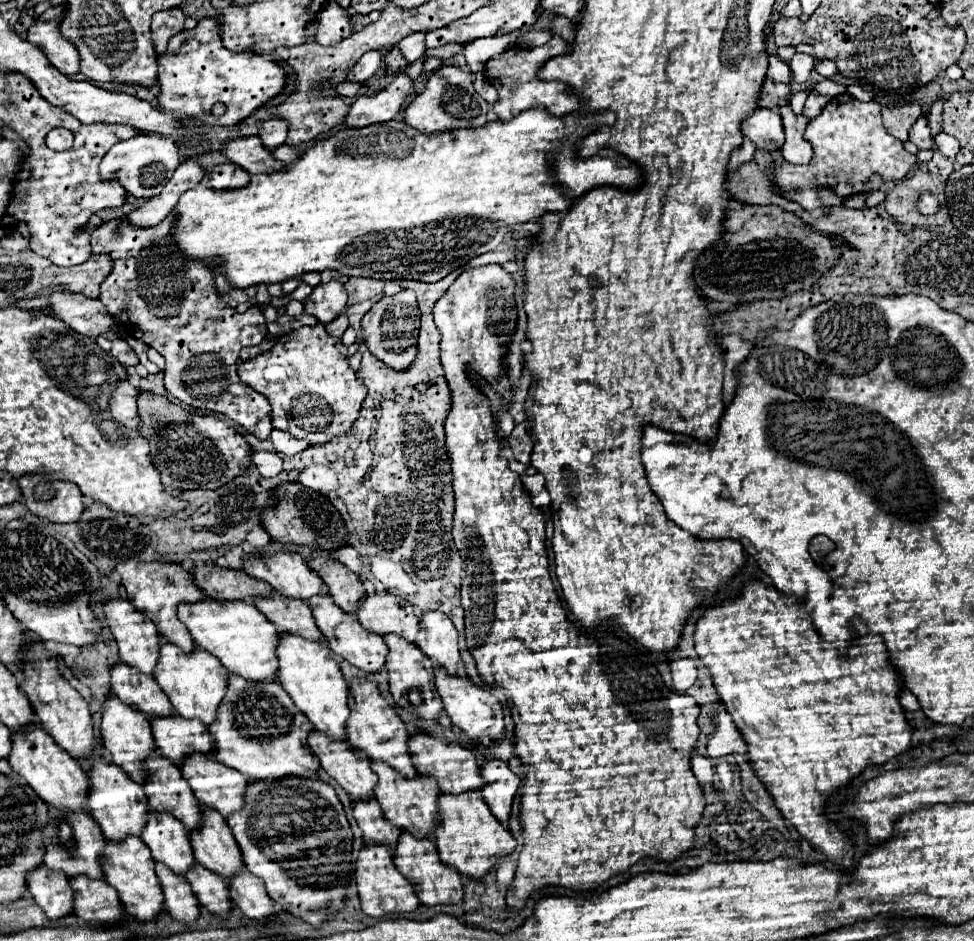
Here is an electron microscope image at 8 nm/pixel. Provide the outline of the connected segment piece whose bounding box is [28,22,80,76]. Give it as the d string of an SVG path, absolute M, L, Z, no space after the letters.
M36 22L28 28L28 42L32 42L34 46L40 46L48 58L48 62L52 62L52 66L56 66L56 70L60 70L62 74L70 76L78 72L78 50L66 40L62 38L60 30L58 30L58 22Z

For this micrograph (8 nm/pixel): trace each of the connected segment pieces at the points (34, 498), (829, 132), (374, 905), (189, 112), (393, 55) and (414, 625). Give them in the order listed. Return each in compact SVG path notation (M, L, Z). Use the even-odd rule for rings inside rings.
M24 474L18 478L28 510L48 522L70 524L80 520L84 510L82 492L76 484L44 474Z
M848 94L832 98L826 108L810 120L804 138L814 148L814 158L808 166L794 166L784 162L782 166L774 166L774 184L782 196L788 200L798 202L808 212L824 210L824 204L816 198L816 192L802 192L802 190L816 190L816 188L832 188L838 196L846 198L852 194L862 192L862 184L878 172L884 182L900 180L910 168L916 164L916 156L902 148L902 142L890 136L882 124L878 102L860 102Z
M364 846L356 860L356 884L358 896L362 902L362 910L368 916L388 916L394 910L416 910L420 900L412 890L410 882L396 870L392 854L386 846Z
M222 14L202 18L196 28L172 36L166 54L158 56L158 104L162 110L196 126L234 126L276 96L284 86L284 72L268 54L232 52L224 48L220 28ZM216 102L226 104L226 114L222 118L210 114L210 108Z
M394 46L388 54L386 54L386 58L384 58L384 64L388 66L388 72L398 72L398 70L402 70L408 62L404 60L404 56L400 54L400 50L398 50L398 46Z
M394 594L364 596L356 616L366 630L380 636L396 634L408 642L414 642L416 634L422 630L420 618L414 614L412 604Z

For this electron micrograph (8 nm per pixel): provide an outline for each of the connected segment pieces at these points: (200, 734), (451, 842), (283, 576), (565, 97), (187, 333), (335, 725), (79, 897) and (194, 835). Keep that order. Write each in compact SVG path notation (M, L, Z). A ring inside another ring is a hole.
M178 714L152 718L152 734L160 754L180 764L190 750L212 754L212 736L200 720L184 720Z
M470 790L468 794L460 796L442 794L438 806L440 806L440 828L436 830L434 836L440 860L446 866L454 866L454 870L458 870L460 874L480 880L496 866L498 860L502 860L514 850L516 838L492 816L488 804L480 798L480 792Z
M278 552L264 560L250 558L244 564L244 570L250 576L268 582L286 598L300 598L308 602L312 596L324 592L322 578L310 570L296 552Z
M554 36L550 38L550 42L546 42L544 46L538 48L508 48L502 54L490 58L484 66L484 74L488 76L488 80L496 86L498 90L498 100L492 104L492 110L496 112L498 120L508 122L510 118L516 118L520 112L530 110L532 106L544 106L552 116L564 116L564 114L572 114L580 108L578 96L562 82L542 82L536 78L538 68L552 56L556 54L564 54L564 50L568 52L568 44L560 38Z
M168 214L168 218L164 218L164 222L152 226L148 230L138 230L138 228L132 228L128 222L124 222L122 216L118 216L114 220L104 222L100 228L96 228L92 232L92 250L110 252L110 258L114 260L112 274L108 274L108 278L102 282L100 300L106 304L108 312L122 324L122 328L126 332L130 332L130 336L142 338L148 346L156 348L166 358L164 386L172 396L182 400L186 406L220 412L226 418L238 422L244 430L248 430L256 438L266 440L272 432L270 402L264 396L260 396L256 390L242 384L236 374L238 352L244 346L260 344L266 338L266 334L268 334L266 318L258 306L252 306L250 310L240 314L240 312L232 310L230 306L226 306L224 302L220 302L220 296L216 294L216 288L214 288L214 280L212 280L210 272L206 270L206 266L202 262L184 260L172 248L172 242L170 242L172 222L174 222L174 218L172 218L172 214ZM208 360L212 360L212 364L216 364L216 366L210 366L210 368L188 368L186 366L186 364L210 364ZM208 380L210 382L218 380L218 398L210 398L204 394L206 388L202 388L202 386L210 384ZM190 388L196 388L194 396L190 394Z
M282 634L278 644L278 660L278 682L290 694L296 708L306 714L306 718L318 732L324 732L332 740L344 740L346 720L350 716L348 684L344 682L344 676L332 656L332 650L328 650L324 642L312 642L300 636Z
M72 878L74 914L90 924L116 924L122 920L124 908L120 898L106 880Z
M204 808L202 824L190 832L190 842L196 862L220 878L230 880L244 870L240 846L236 846L236 838L232 838L224 816L216 814L216 810Z

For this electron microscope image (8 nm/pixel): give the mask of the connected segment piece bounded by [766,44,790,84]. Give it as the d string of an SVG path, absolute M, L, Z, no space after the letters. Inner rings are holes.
M770 44L770 68L768 68L768 74L766 74L766 78L770 78L770 80L774 80L774 82L790 82L790 68L788 68L788 64L786 62L782 62L776 54L772 54L774 52L774 46Z

